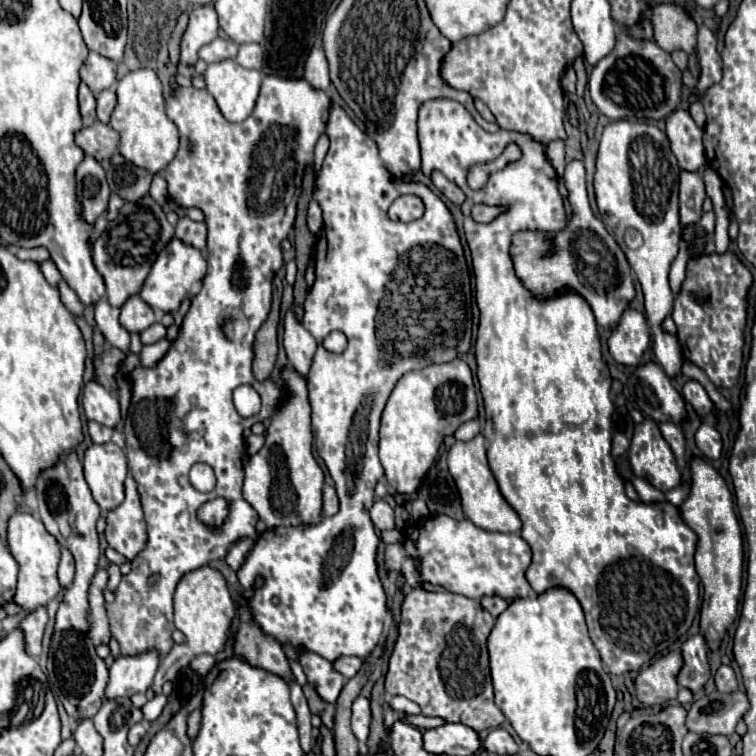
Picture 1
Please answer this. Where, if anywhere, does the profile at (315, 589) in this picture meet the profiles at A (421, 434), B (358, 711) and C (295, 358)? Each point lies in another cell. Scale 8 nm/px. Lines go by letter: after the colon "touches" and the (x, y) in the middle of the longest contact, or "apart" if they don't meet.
A: touches (389, 397)
B: apart
C: touches (316, 346)

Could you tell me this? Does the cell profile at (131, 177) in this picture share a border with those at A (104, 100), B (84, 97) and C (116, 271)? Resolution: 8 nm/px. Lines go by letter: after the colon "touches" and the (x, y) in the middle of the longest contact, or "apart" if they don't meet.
A: apart
B: apart
C: touches (138, 198)

